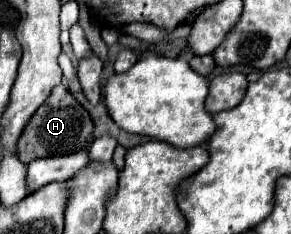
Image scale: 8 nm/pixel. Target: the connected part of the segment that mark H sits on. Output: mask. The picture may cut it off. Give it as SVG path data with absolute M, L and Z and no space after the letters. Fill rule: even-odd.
M56 85L52 89L52 95L44 101L44 107L40 107L36 115L32 115L32 123L24 127L24 135L20 137L20 147L16 147L16 155L22 163L30 163L32 159L38 159L38 157L62 155L82 147L90 147L92 129L94 125L90 115L78 105L78 101L72 97L72 93L64 85Z

